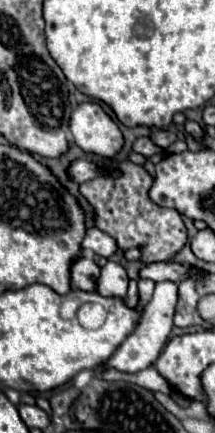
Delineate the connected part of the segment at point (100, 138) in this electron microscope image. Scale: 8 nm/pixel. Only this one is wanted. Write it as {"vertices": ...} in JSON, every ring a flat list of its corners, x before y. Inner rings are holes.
{"vertices":[[98,103,78,105,70,117,70,131,82,151,106,159,116,157,116,153,124,147,124,137,118,125]]}

